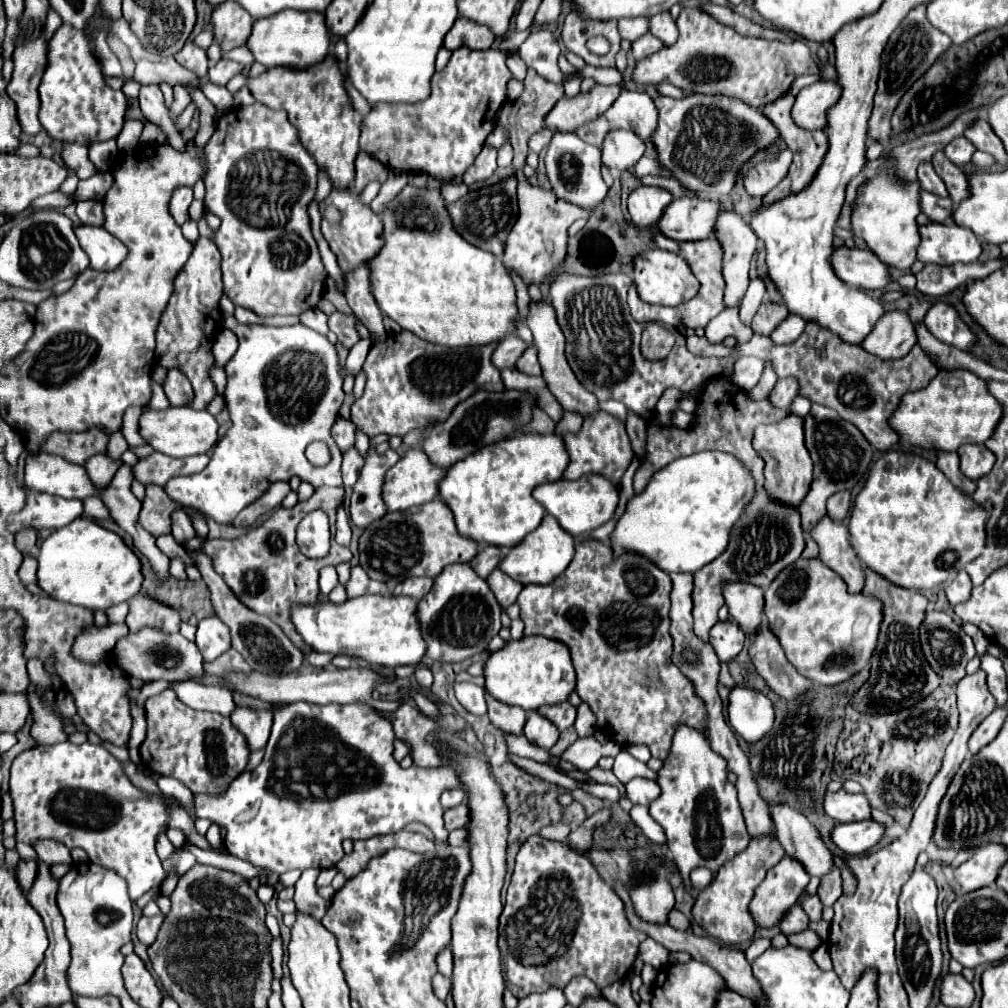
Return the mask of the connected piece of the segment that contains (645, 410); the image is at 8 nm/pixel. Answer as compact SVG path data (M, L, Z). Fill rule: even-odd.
M558 271L550 281L550 301L556 309L558 325L566 337L566 359L576 379L592 391L598 401L622 401L632 413L644 421L652 421L656 403L664 389L678 387L692 391L706 377L720 373L718 357L696 357L686 349L686 337L672 329L676 343L670 355L662 361L648 361L640 353L640 335L644 325L636 323L630 315L626 293L632 279L624 273L602 277L584 277L568 271Z

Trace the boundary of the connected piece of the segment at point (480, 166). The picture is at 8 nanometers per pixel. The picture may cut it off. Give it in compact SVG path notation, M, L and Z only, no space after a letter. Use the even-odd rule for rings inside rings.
M484 147L480 151L480 155L474 159L474 163L464 173L466 185L472 185L474 181L488 179L496 171L496 157L498 157L498 149L496 147Z

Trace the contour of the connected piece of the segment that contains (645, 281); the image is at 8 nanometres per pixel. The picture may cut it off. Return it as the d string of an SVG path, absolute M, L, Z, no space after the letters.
M648 249L640 257L636 257L634 281L638 287L640 299L654 303L654 305L670 305L670 307L690 301L700 289L700 283L694 277L688 261L678 253L670 253L670 251L662 251L662 249Z

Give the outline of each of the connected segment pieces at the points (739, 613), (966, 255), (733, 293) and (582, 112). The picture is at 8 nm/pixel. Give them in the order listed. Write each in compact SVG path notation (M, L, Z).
M728 581L722 585L724 589L724 601L730 609L730 615L734 621L742 627L744 633L750 637L756 635L756 629L760 629L764 615L764 595L762 589L744 581Z
M928 223L920 225L920 245L916 259L922 263L954 265L972 263L980 257L982 247L970 229L958 227L954 223Z
M724 211L716 225L716 239L724 249L724 305L726 309L734 309L740 305L750 283L748 271L756 253L756 235L740 215Z
M596 85L590 93L578 93L574 99L562 97L546 117L546 127L552 131L574 131L576 127L600 117L620 95L620 87Z

